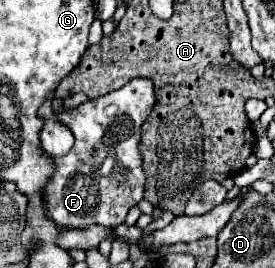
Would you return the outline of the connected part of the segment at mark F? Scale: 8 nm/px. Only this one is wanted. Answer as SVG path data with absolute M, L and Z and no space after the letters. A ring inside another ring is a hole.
M136 77L122 89L104 97L86 101L72 109L58 109L58 119L74 133L76 143L64 157L56 157L56 173L46 187L48 215L60 227L118 227L124 223L130 207L144 197L144 171L140 159L140 129L152 105L156 105L156 89L152 81ZM96 147L106 147L106 155L98 157Z

